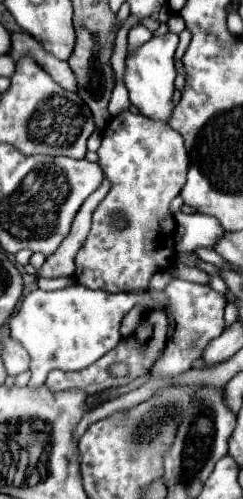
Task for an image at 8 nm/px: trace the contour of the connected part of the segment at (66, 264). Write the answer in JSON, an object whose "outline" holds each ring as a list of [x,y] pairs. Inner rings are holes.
{"outline":[[[104,178],[100,188],[96,192],[92,192],[92,196],[88,196],[88,200],[82,204],[80,212],[76,214],[76,220],[72,224],[72,232],[64,238],[64,242],[60,244],[60,248],[46,258],[44,266],[38,270],[36,276],[42,278],[60,278],[60,276],[70,276],[76,270],[74,258],[78,254],[78,250],[84,246],[86,236],[90,232],[90,218],[92,212],[96,210],[96,206],[104,200],[104,196],[110,190],[110,182]]]}

